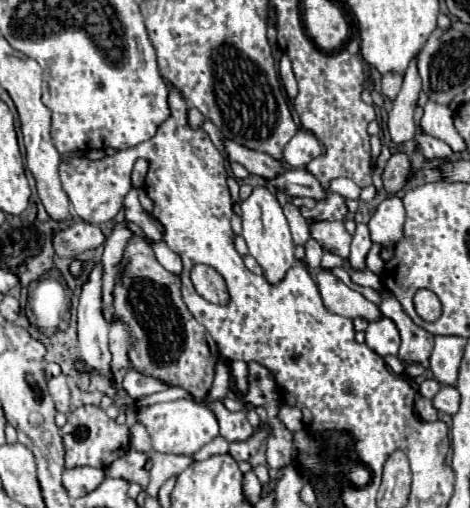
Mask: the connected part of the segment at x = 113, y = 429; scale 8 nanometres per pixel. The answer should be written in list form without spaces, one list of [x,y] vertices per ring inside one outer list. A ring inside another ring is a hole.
[[[93,405],[77,407],[67,415],[67,423],[61,427],[61,437],[65,445],[65,467],[107,467],[115,459],[123,457],[129,451],[129,427],[115,423],[103,409]]]

